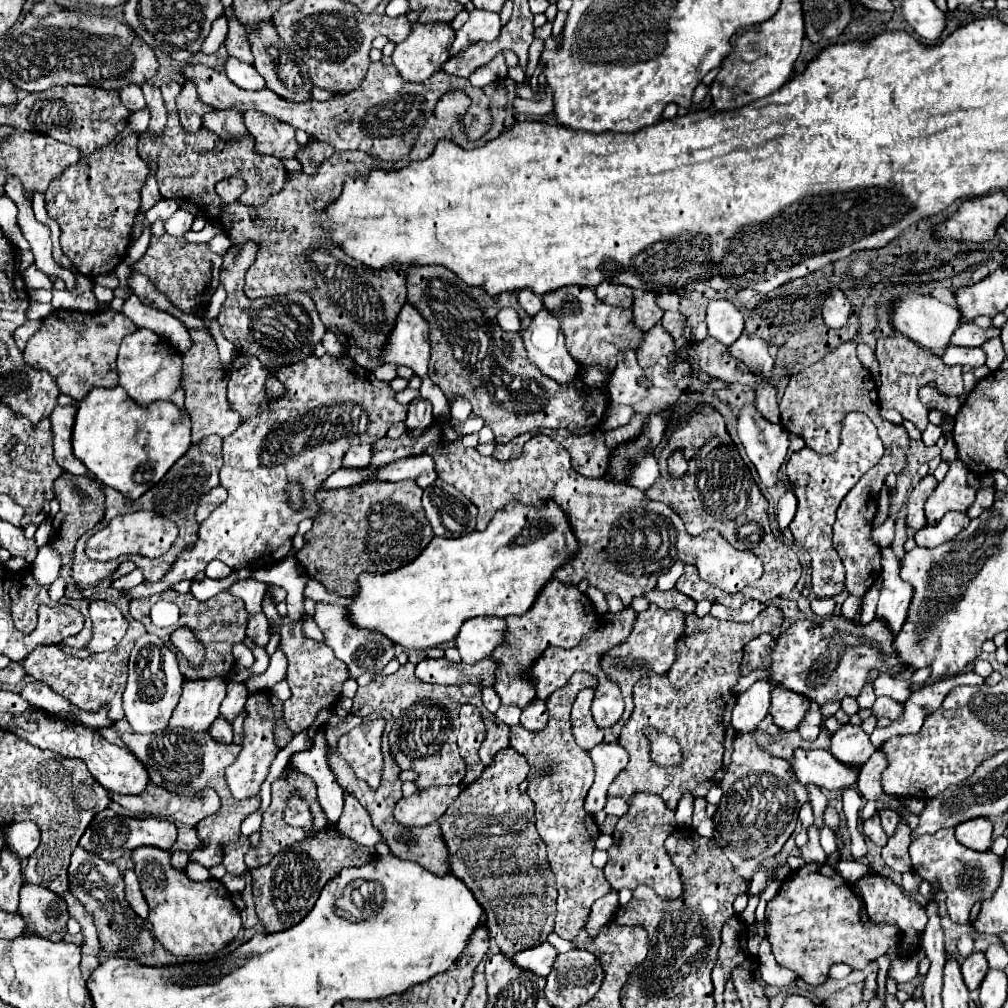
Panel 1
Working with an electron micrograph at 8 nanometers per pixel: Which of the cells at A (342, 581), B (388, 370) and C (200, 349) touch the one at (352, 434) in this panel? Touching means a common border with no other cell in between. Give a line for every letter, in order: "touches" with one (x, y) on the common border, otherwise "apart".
A: touches (316, 497)
B: touches (378, 378)
C: touches (231, 404)

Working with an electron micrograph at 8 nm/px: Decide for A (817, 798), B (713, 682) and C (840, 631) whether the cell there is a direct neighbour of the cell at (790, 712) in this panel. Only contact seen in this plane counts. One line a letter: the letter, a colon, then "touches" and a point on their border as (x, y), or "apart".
A: apart
B: apart
C: touches (794, 692)

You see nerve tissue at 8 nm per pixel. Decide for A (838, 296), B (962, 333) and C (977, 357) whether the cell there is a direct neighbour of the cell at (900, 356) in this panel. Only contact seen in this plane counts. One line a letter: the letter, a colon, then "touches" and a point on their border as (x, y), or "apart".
A: apart
B: apart
C: touches (950, 365)

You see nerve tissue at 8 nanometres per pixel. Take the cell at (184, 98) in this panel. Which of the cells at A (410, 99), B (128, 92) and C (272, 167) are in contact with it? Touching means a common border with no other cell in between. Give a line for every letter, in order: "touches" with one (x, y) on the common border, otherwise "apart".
A: touches (198, 95)
B: apart
C: touches (179, 116)

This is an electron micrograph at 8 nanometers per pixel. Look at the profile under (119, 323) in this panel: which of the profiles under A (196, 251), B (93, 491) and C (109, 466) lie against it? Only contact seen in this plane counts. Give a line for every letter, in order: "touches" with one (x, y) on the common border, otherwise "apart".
A: apart
B: apart
C: touches (98, 387)

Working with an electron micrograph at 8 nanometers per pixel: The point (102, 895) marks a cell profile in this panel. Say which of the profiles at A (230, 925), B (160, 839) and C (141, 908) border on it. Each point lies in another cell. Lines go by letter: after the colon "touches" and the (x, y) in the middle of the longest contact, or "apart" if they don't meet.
A: touches (150, 929)
B: touches (95, 853)
C: touches (128, 903)

